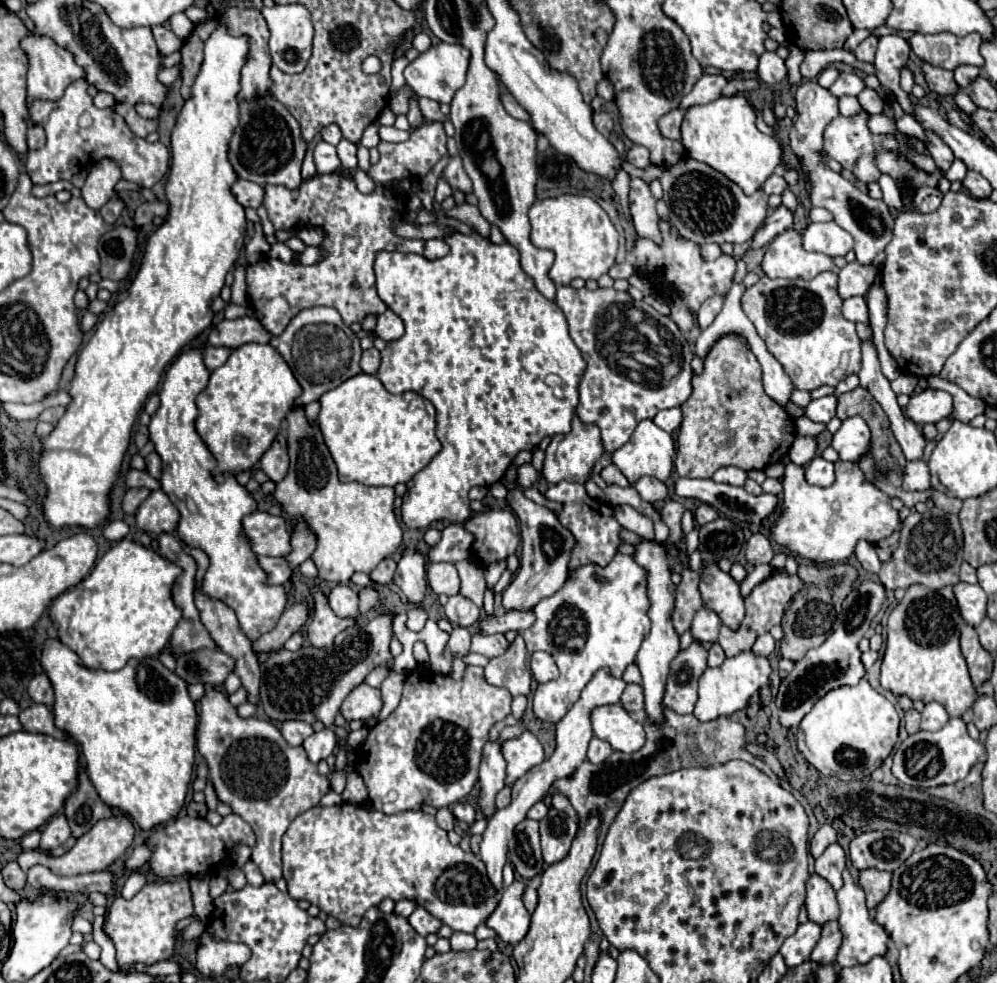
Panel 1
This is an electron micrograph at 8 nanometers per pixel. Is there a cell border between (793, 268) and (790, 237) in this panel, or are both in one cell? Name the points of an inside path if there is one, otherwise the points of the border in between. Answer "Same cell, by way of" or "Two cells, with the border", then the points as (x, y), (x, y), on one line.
Same cell, by way of (780, 255)

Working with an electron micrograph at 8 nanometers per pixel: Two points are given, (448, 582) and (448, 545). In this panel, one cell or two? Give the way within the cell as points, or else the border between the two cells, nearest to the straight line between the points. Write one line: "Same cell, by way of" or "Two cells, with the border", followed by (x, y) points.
Two cells, with the border (428, 564), (437, 562), (448, 562), (455, 564)

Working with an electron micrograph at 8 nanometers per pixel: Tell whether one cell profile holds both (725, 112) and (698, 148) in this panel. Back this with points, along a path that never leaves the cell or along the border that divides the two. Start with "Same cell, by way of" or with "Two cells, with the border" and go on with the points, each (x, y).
Same cell, by way of (706, 128)

